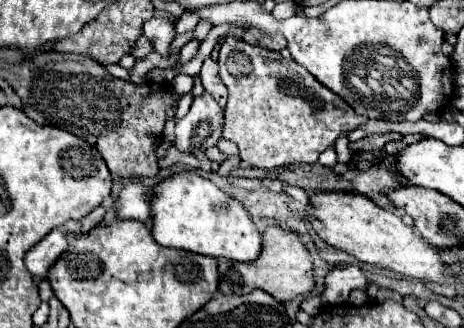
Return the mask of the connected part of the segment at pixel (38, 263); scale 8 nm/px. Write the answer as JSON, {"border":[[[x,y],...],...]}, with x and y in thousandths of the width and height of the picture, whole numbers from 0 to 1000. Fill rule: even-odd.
{"border":[[[116,698],[112,710],[103,710],[82,747],[73,747],[56,771],[56,820],[78,845],[99,845],[108,808],[116,808],[116,796],[138,771],[147,747],[142,723],[142,698]]]}

